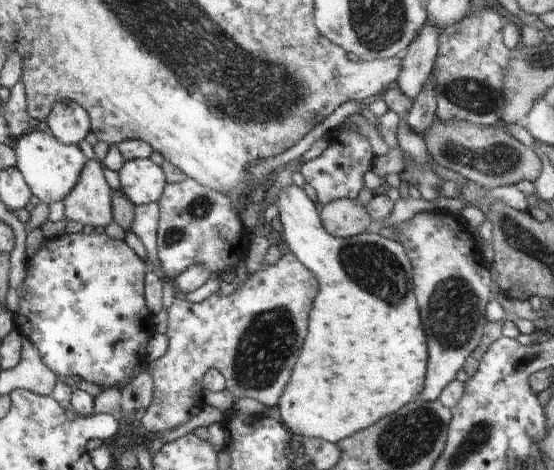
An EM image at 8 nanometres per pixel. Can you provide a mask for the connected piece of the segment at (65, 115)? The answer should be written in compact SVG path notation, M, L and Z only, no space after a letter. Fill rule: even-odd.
M75 100L58 102L47 122L54 136L68 146L79 146L93 130L91 112Z

